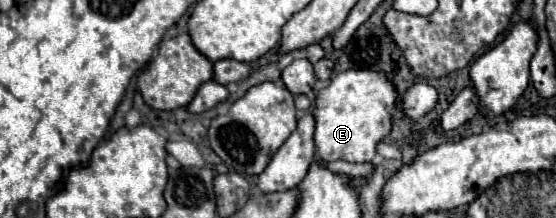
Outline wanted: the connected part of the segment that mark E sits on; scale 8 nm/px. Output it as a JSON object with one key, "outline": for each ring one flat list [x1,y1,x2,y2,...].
{"outline":[[348,69,334,75,328,87,314,97,312,115,316,119,314,143,322,161,344,159,350,163,368,163,376,155,376,143,390,133,396,91,384,73,370,69]]}

